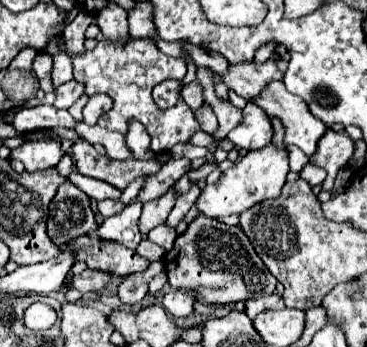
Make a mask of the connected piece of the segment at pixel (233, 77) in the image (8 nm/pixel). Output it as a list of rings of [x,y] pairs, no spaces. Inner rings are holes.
[[[250,60],[250,62],[238,62],[228,64],[228,70],[224,74],[214,74],[214,84],[224,82],[228,90],[234,90],[242,98],[256,96],[270,80],[282,80],[282,72],[276,68],[272,60],[266,60],[262,64]]]

